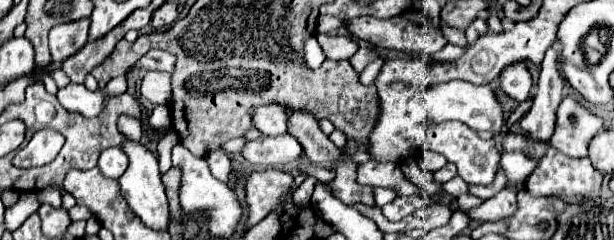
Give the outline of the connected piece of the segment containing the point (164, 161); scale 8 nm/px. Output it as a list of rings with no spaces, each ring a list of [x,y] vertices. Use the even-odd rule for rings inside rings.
[[[172,130],[164,140],[160,140],[158,142],[158,164],[160,164],[160,172],[166,172],[170,166],[172,166],[172,162],[170,162],[170,152],[172,152],[172,146],[174,146],[174,142],[178,142],[178,136],[176,136],[176,132]]]

